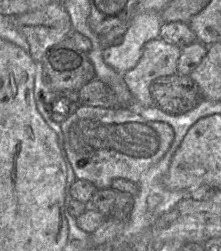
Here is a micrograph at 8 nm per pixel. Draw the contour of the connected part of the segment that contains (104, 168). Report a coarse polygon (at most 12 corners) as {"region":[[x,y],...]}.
{"region":[[80,105],[60,125],[76,178],[139,182],[174,140],[137,109]]}

